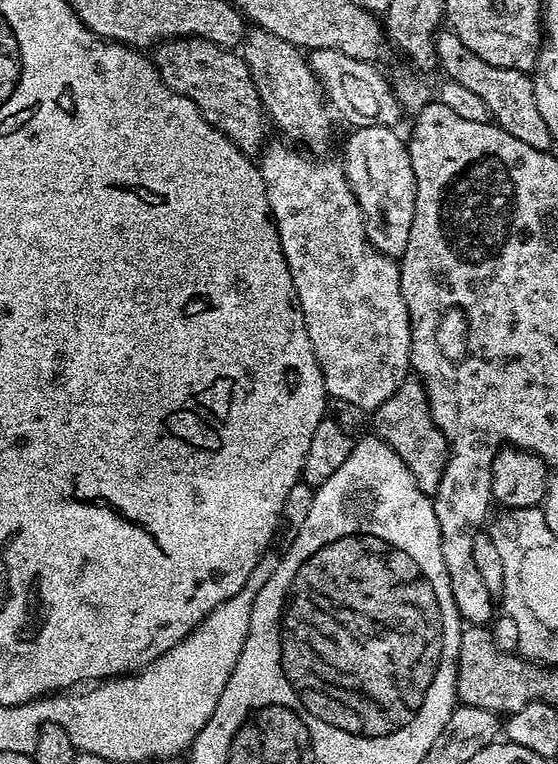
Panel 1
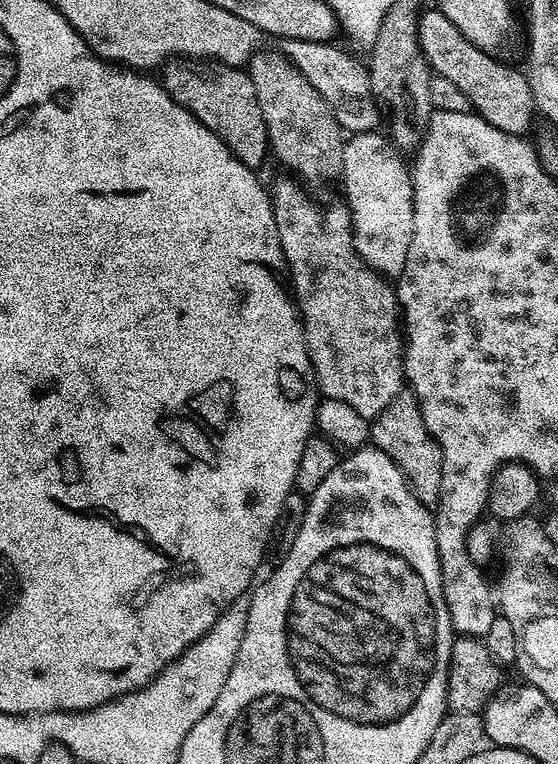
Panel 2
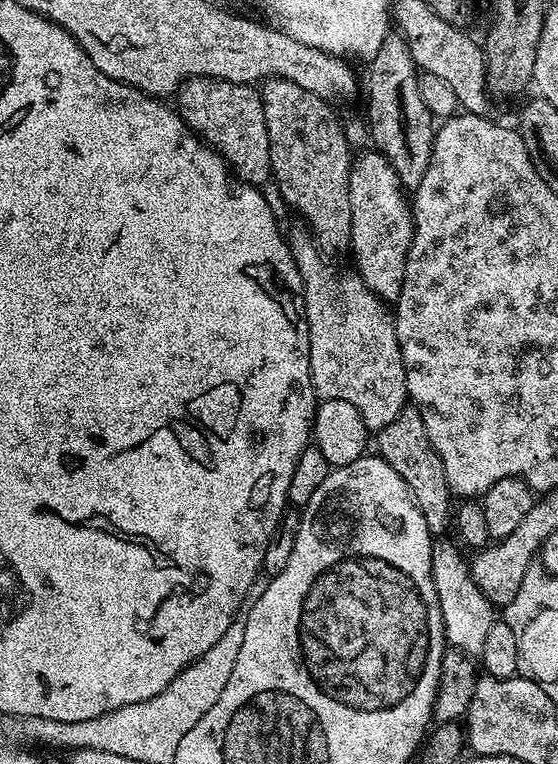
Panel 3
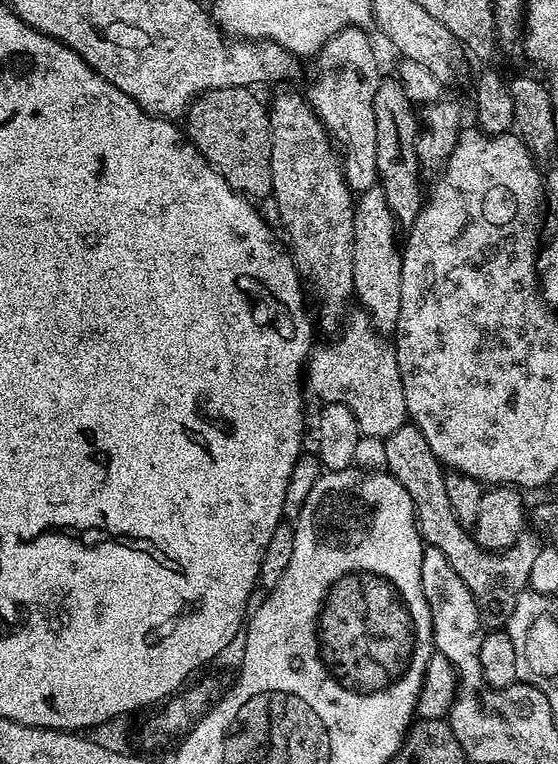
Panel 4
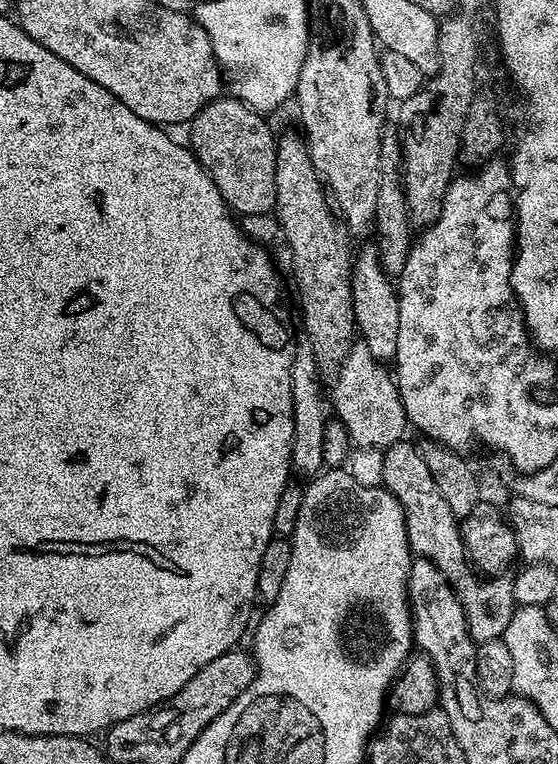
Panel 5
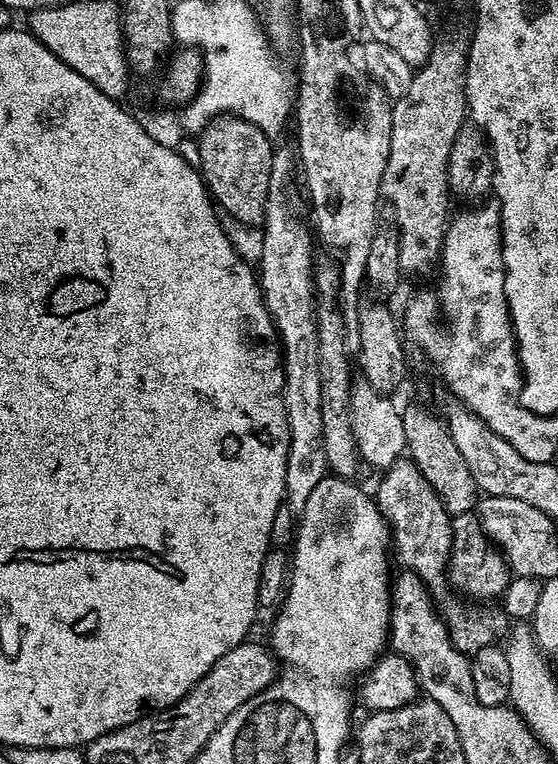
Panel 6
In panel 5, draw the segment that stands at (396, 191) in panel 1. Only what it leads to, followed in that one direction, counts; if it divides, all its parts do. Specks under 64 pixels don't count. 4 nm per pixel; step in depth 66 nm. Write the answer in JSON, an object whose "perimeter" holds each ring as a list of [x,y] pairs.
{"perimeter":[[[368,242],[352,261],[352,305],[359,339],[381,362],[393,359],[398,350],[398,288],[382,270],[375,243]]]}

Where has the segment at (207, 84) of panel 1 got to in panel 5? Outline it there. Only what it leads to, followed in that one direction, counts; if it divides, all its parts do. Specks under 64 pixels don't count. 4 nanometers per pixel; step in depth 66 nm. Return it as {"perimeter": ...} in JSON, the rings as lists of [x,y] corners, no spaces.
{"perimeter":[[[221,94],[200,110],[187,129],[196,161],[208,171],[233,213],[241,217],[271,213],[276,206],[274,174],[278,136],[268,129],[264,120],[267,119],[249,104],[231,94]]]}

